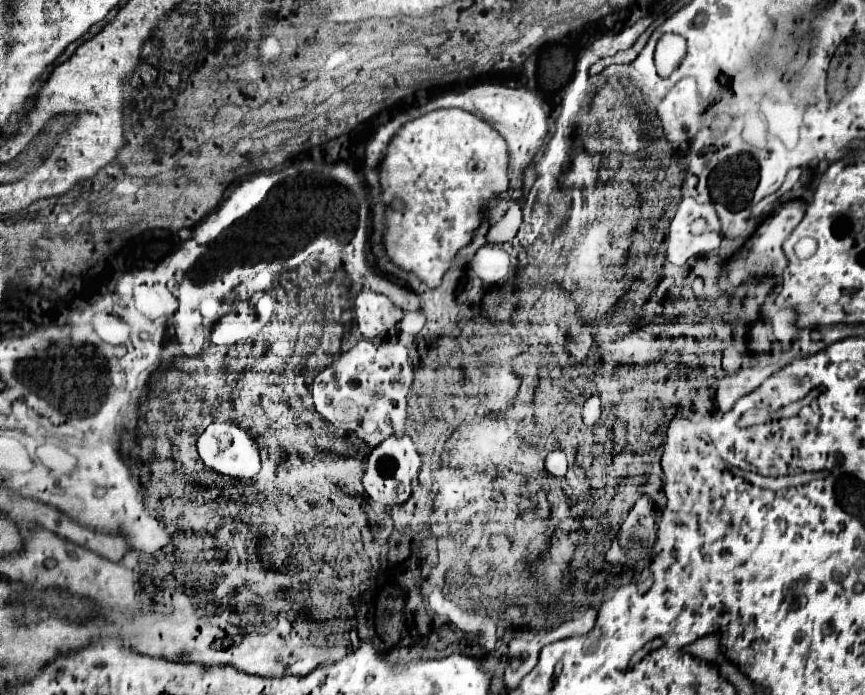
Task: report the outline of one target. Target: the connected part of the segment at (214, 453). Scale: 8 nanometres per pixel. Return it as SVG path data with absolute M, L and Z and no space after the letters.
M211 423L197 441L197 451L201 461L221 473L221 475L229 475L235 479L253 479L257 475L257 471L261 469L261 459L259 459L259 451L253 447L253 439L237 425L233 423Z

